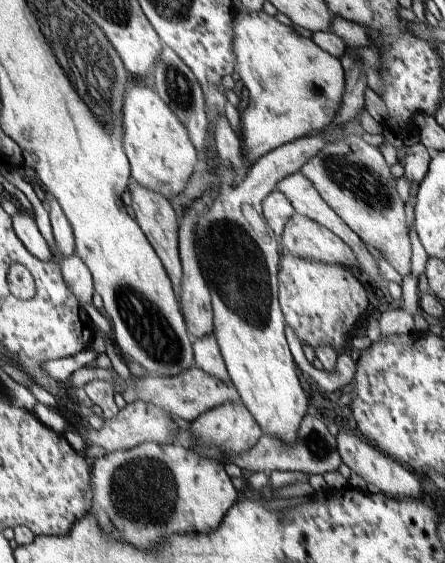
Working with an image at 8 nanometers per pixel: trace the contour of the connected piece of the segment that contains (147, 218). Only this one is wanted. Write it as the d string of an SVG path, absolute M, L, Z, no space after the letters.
M129 185L132 207L135 212L135 221L143 234L147 237L155 253L159 257L165 271L169 275L175 289L177 300L179 300L179 287L181 287L181 261L179 255L178 228L180 227L179 216L174 210L169 198L153 189L147 189L141 185Z

